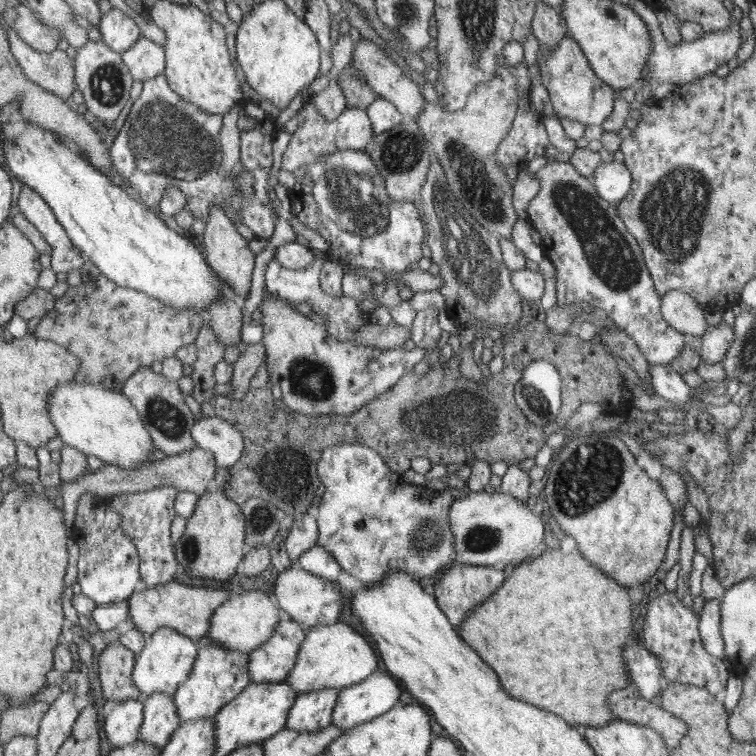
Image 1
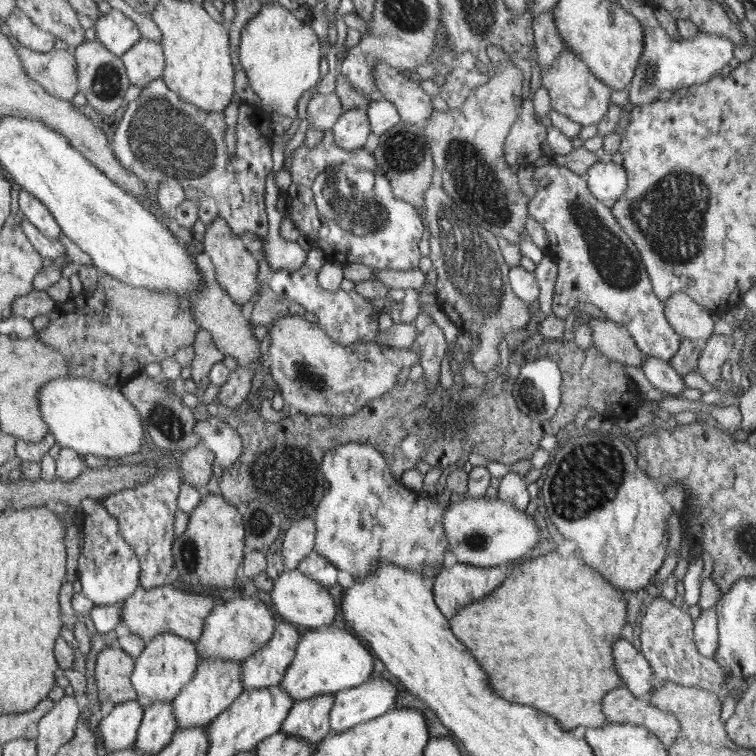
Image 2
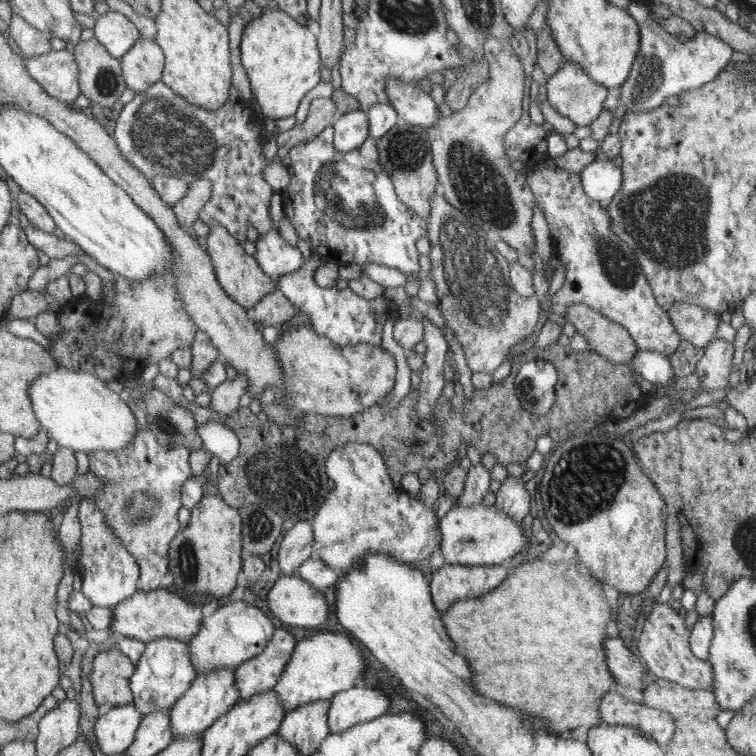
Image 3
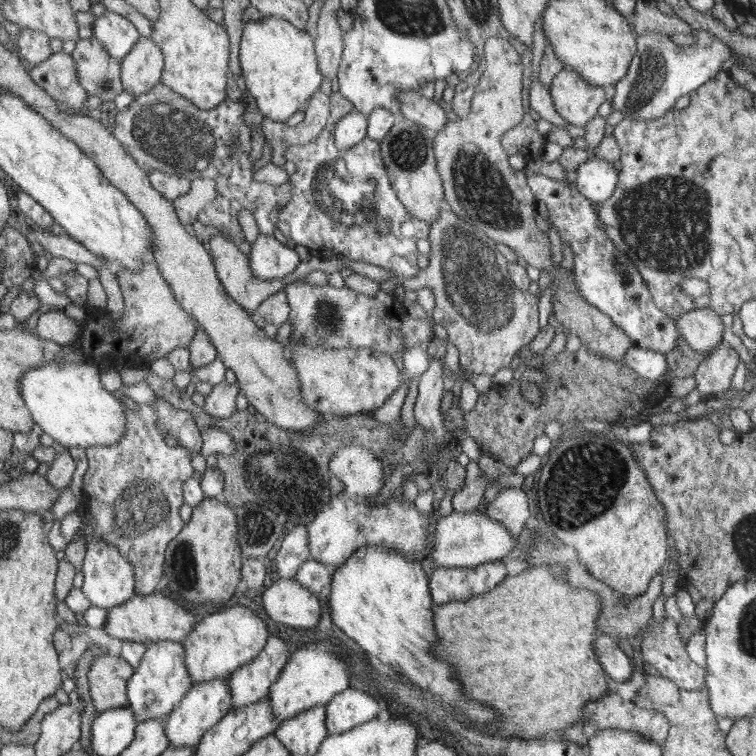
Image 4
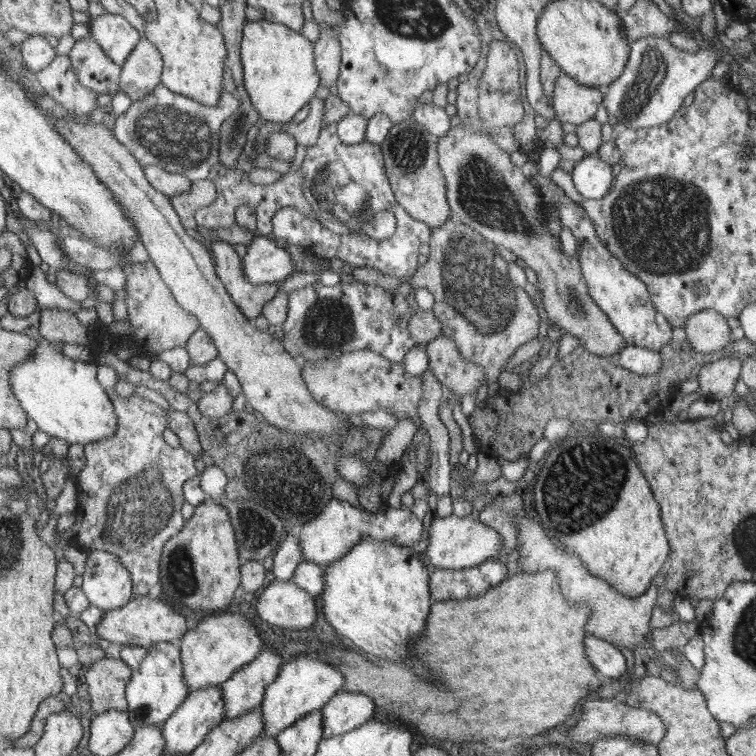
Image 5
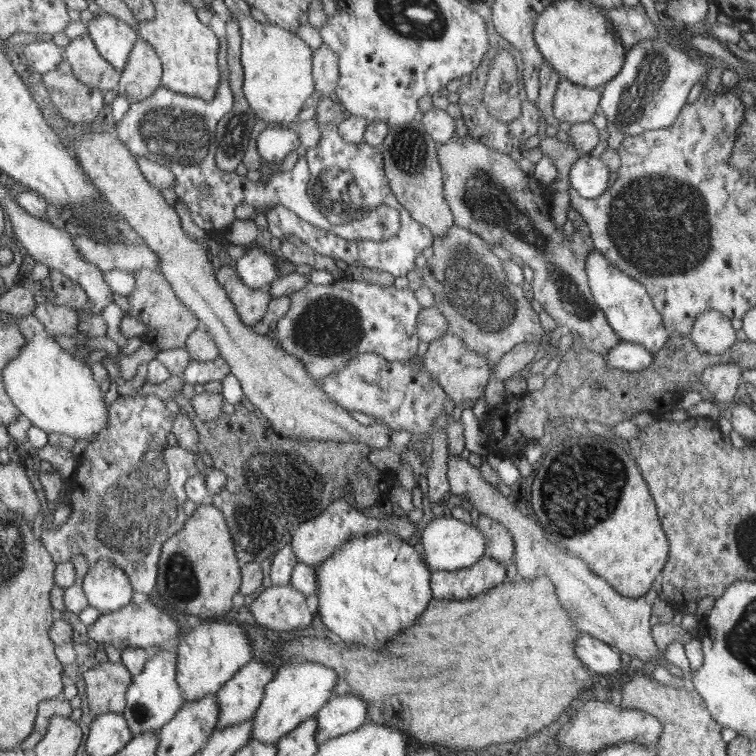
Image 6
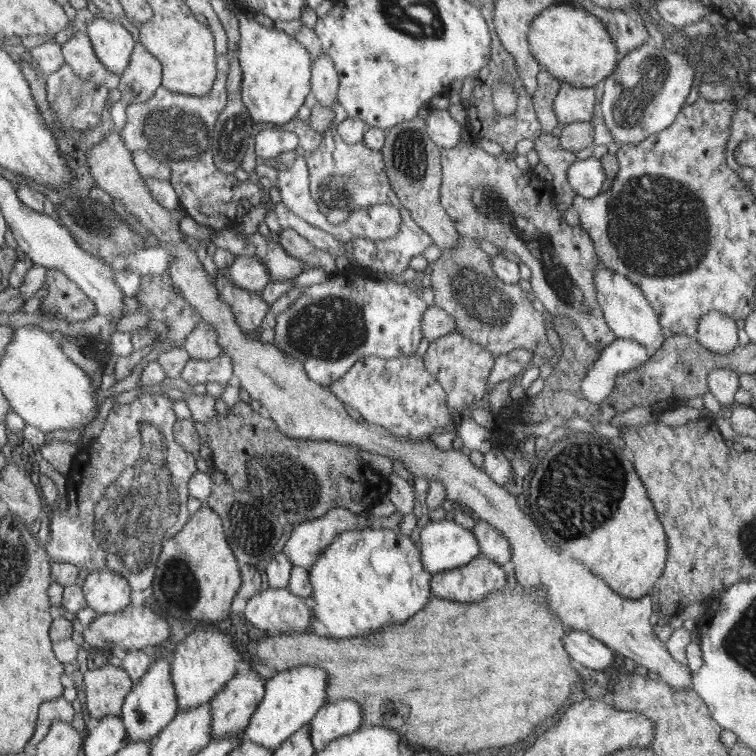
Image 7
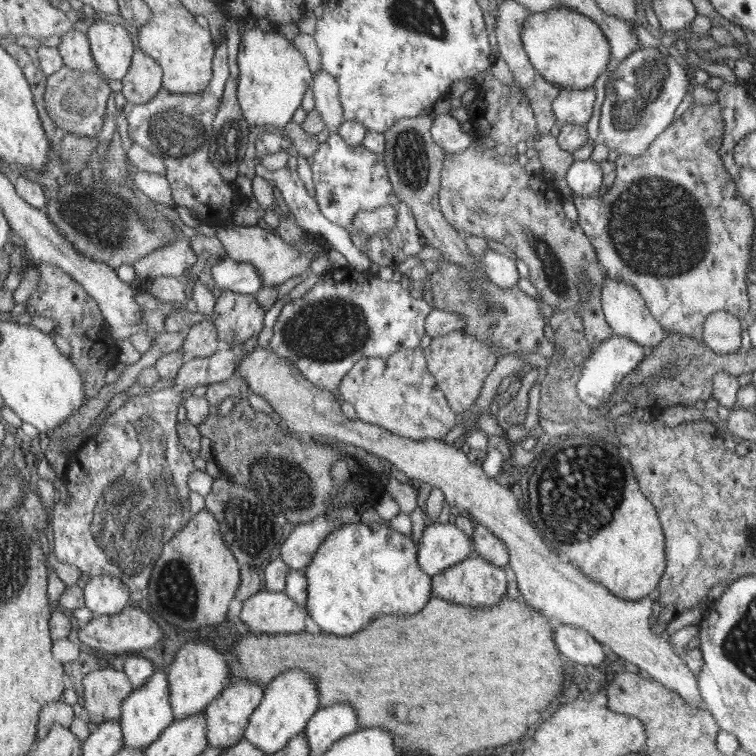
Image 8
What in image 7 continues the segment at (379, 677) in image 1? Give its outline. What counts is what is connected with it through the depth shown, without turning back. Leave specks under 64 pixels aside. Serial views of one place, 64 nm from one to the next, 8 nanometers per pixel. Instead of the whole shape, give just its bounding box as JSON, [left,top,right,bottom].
[309,699,364,752]

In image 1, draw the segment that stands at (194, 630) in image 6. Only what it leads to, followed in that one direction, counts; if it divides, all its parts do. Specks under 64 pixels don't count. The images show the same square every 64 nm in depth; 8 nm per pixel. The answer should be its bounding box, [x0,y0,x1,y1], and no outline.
[206,591,283,654]

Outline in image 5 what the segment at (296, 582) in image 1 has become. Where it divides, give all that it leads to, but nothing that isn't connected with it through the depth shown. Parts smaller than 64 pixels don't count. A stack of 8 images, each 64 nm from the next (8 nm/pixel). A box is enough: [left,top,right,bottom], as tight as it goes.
[253,579,318,629]

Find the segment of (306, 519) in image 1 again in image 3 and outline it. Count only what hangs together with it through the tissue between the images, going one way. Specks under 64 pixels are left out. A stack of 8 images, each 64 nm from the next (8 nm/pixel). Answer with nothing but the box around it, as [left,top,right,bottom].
[276,521,313,575]

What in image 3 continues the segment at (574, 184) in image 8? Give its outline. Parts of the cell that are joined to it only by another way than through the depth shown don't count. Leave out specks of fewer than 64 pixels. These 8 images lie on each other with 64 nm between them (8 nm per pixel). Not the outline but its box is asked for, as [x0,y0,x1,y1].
[581,160,622,207]

